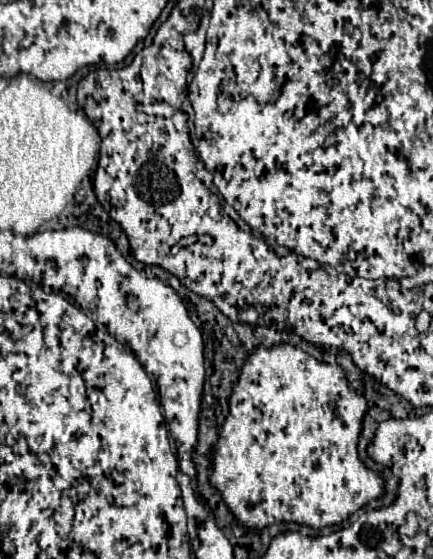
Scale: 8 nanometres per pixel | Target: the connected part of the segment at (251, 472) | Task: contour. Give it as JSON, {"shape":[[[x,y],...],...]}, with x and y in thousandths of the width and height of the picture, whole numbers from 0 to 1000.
{"shape":[[[591,617],[564,642],[536,707],[527,750],[508,764],[508,785],[490,800],[485,864],[513,886],[522,907],[573,950],[605,950],[619,939],[688,936],[721,946],[781,939],[855,896],[887,889],[887,853],[850,839],[827,818],[827,785],[850,735],[850,717],[804,685],[785,653],[725,642],[693,621]]]}

